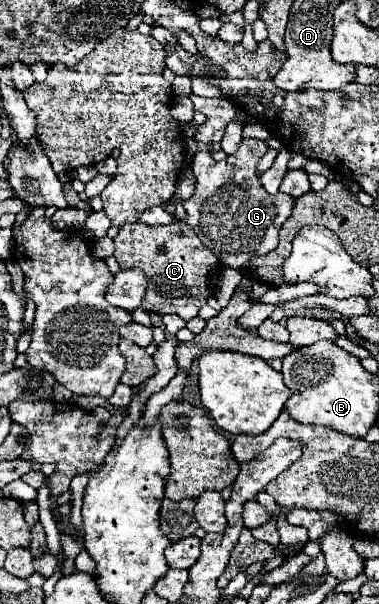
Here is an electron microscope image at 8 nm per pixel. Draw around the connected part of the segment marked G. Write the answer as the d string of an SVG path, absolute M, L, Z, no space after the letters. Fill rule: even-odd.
M245 138L237 155L215 161L211 157L211 143L199 143L199 151L191 163L197 177L197 189L195 195L185 201L187 223L199 235L201 243L211 249L223 265L233 269L245 267L255 255L267 255L279 243L279 229L293 209L295 199L291 195L269 195L255 175L255 167L265 151L265 141Z

